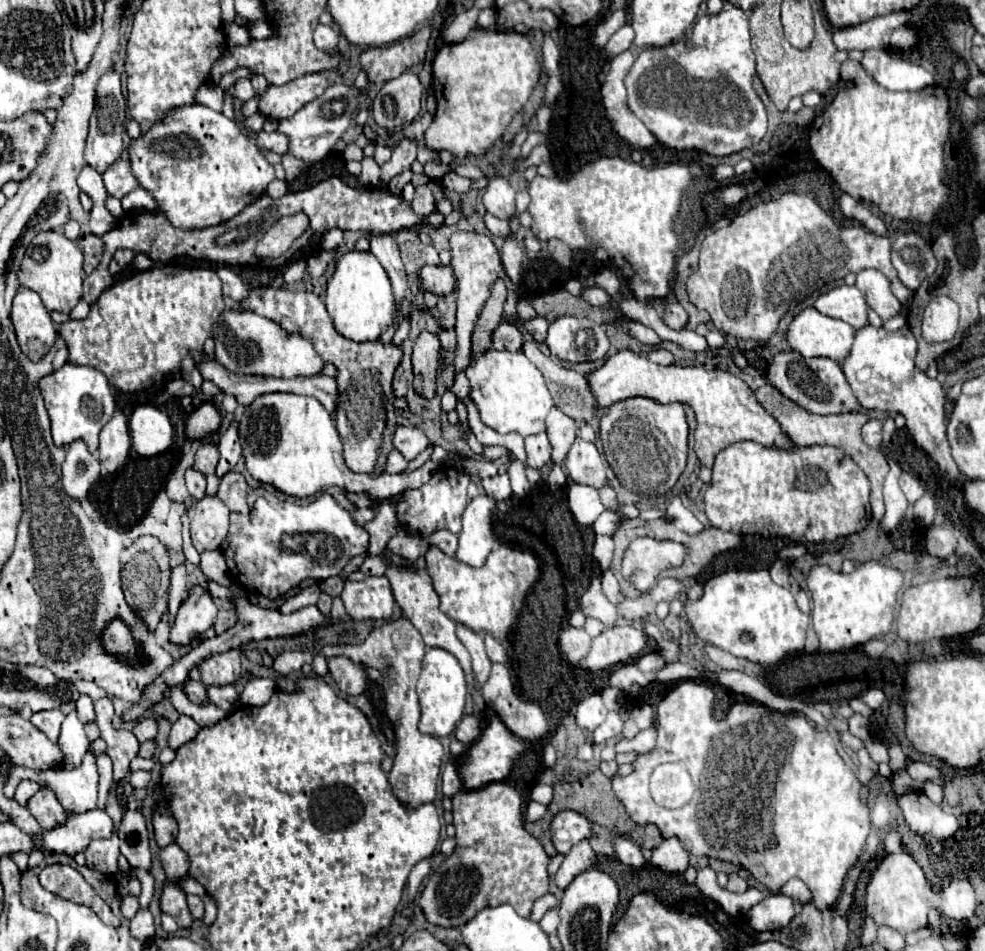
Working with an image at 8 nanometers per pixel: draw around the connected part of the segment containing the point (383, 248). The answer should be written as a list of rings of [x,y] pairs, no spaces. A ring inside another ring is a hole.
[[[381,234],[371,238],[371,250],[369,250],[385,268],[391,286],[393,286],[393,296],[395,296],[395,308],[403,308],[403,298],[407,292],[407,274],[403,268],[403,262],[399,258],[399,248],[391,234]]]

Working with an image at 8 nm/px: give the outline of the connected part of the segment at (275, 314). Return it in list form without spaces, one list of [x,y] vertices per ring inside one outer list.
[[[257,286],[257,288],[249,290],[249,296],[239,302],[239,308],[241,310],[253,310],[253,312],[265,316],[265,318],[279,322],[287,332],[301,334],[301,336],[309,338],[311,344],[315,346],[315,350],[319,352],[319,356],[325,362],[333,362],[339,368],[339,374],[337,374],[337,384],[339,384],[337,430],[339,430],[339,436],[341,436],[341,442],[343,442],[343,458],[353,472],[375,472],[377,450],[381,446],[381,436],[383,436],[383,428],[385,428],[385,404],[387,404],[387,398],[391,394],[393,372],[395,372],[397,364],[401,362],[401,348],[391,346],[391,344],[347,340],[345,336],[341,336],[333,328],[333,322],[331,322],[327,310],[325,310],[323,300],[313,292],[291,292],[291,290],[285,290],[285,288],[273,288],[273,286],[259,288]]]

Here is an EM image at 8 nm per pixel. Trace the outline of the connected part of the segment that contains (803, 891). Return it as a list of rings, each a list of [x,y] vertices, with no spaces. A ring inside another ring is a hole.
[[[791,878],[785,886],[779,888],[779,894],[789,896],[795,902],[797,910],[801,910],[805,904],[809,904],[813,900],[813,894],[809,892],[809,888],[799,878]]]

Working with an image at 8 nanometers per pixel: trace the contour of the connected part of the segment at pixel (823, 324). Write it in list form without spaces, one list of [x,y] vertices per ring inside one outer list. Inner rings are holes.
[[[815,308],[803,310],[789,326],[787,340],[805,358],[825,356],[843,362],[851,352],[855,328],[843,320],[823,316]]]

